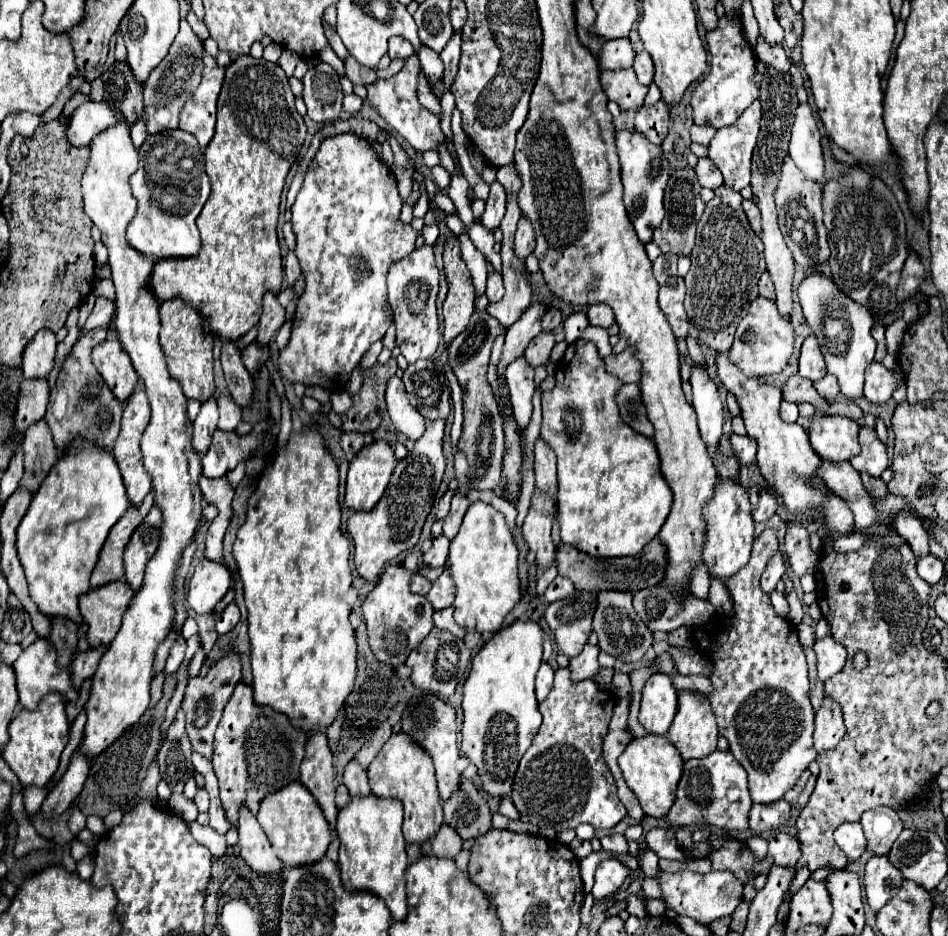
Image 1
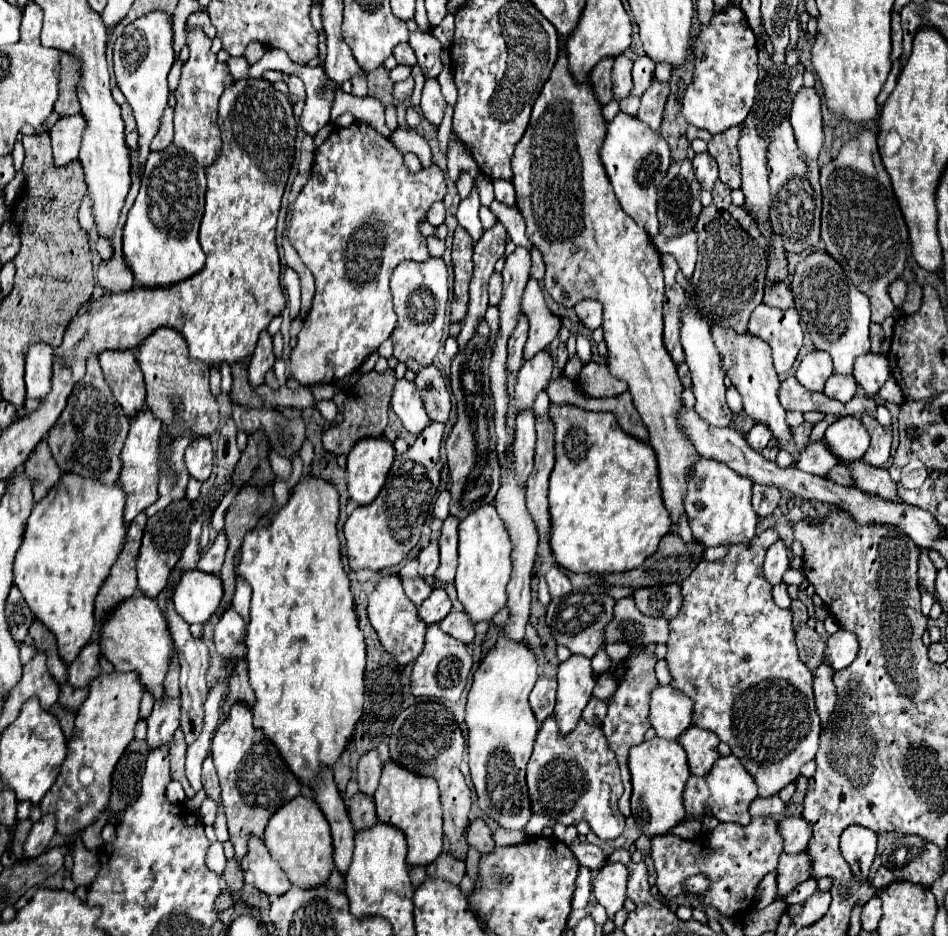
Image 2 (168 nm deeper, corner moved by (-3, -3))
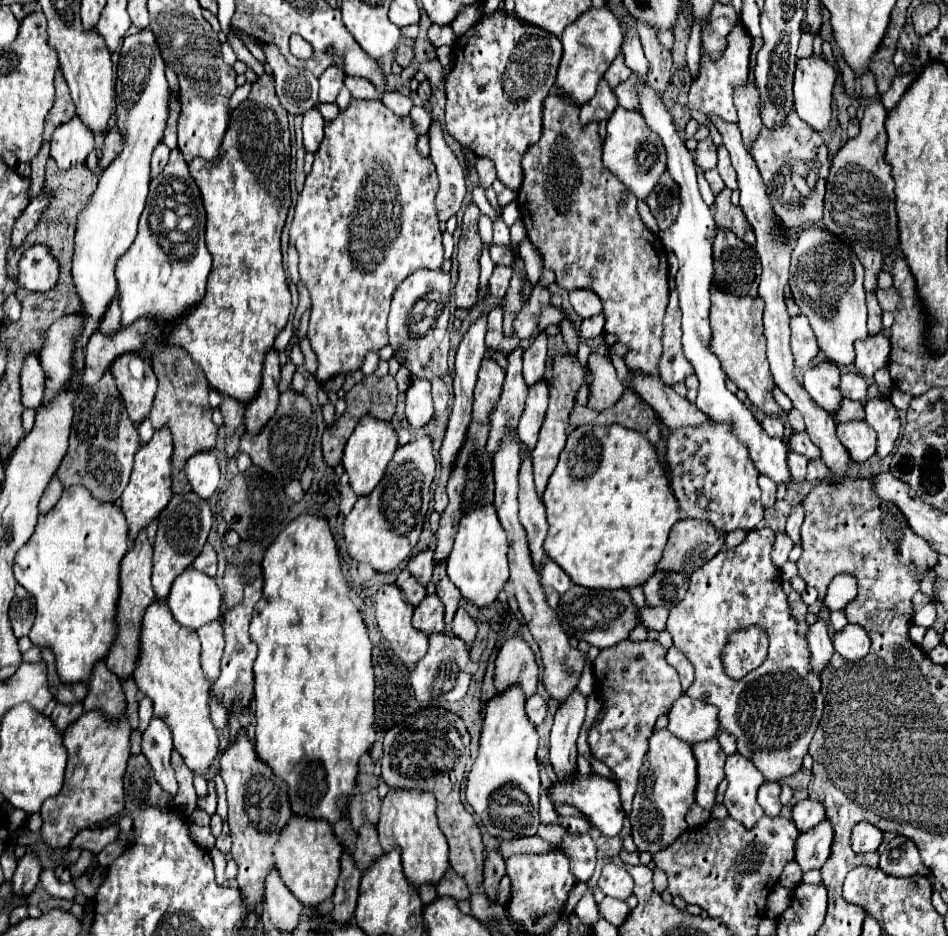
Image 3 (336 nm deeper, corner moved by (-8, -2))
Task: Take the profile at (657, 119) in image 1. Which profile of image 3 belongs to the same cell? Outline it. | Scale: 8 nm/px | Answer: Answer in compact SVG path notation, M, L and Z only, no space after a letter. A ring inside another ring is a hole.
M638 21L638 35L646 53L646 59L650 63L648 69L648 87L652 87L658 95L664 95L664 91L670 85L670 69L672 69L672 55L670 51L666 51L658 39L656 39L656 31L652 31L652 27L644 27L644 23Z

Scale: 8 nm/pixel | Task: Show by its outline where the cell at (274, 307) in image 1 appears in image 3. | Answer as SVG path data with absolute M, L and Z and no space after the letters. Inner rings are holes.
M272 349L264 357L264 371L262 371L262 385L256 397L246 405L246 431L252 435L268 423L278 407L278 379L280 379L280 363L278 353Z

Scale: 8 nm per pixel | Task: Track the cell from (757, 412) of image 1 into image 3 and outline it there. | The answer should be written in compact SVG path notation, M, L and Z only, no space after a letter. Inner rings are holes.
M712 287L712 351L722 361L726 375L738 385L738 389L746 391L756 411L762 411L766 415L782 415L784 411L772 397L772 389L776 387L776 383L766 359L766 335L762 313L762 299L728 299L722 291L716 291L716 287Z

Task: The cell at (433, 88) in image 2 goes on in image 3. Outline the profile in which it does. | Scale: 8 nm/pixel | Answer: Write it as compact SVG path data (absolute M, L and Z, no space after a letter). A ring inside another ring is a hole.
M438 119L432 121L428 129L428 137L430 137L430 159L436 165L436 173L440 181L440 189L436 197L438 219L448 221L452 215L458 213L462 199L466 195L466 175L460 159L446 145L442 135L442 123Z

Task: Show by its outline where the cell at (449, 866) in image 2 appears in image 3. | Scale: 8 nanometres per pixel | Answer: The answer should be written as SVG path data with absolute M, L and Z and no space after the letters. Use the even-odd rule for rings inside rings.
M448 869L446 875L436 883L436 891L438 891L438 895L448 895L448 897L454 897L456 901L468 899L466 883L452 869Z

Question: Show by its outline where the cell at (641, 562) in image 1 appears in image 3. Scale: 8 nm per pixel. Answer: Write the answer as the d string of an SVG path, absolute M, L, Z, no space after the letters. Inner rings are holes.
M704 519L678 521L668 537L668 549L664 551L658 571L680 571L694 573L708 559L712 559L724 545L724 535L716 535Z

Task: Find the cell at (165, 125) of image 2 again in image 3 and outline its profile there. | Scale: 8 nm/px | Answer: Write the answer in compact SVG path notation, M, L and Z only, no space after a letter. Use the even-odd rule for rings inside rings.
M160 141L158 147L156 147L154 153L152 153L152 177L156 177L156 175L164 169L164 165L168 163L168 155L170 155L168 145Z

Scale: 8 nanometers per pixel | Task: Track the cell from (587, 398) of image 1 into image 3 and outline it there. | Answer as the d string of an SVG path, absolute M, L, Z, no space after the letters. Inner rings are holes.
M616 423L588 429L576 427L570 431L542 501L548 519L548 535L544 539L546 555L558 563L576 585L588 589L626 589L642 585L656 571L668 533L680 519L678 503L668 487L664 467L658 463L654 445L638 431Z

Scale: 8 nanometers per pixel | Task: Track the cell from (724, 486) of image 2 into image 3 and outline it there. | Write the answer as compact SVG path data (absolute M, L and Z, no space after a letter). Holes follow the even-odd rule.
M710 423L698 429L672 431L668 437L668 463L672 465L674 495L680 509L692 519L706 519L718 533L736 529L754 531L764 519L758 471L748 459L748 449L728 435L728 427Z

